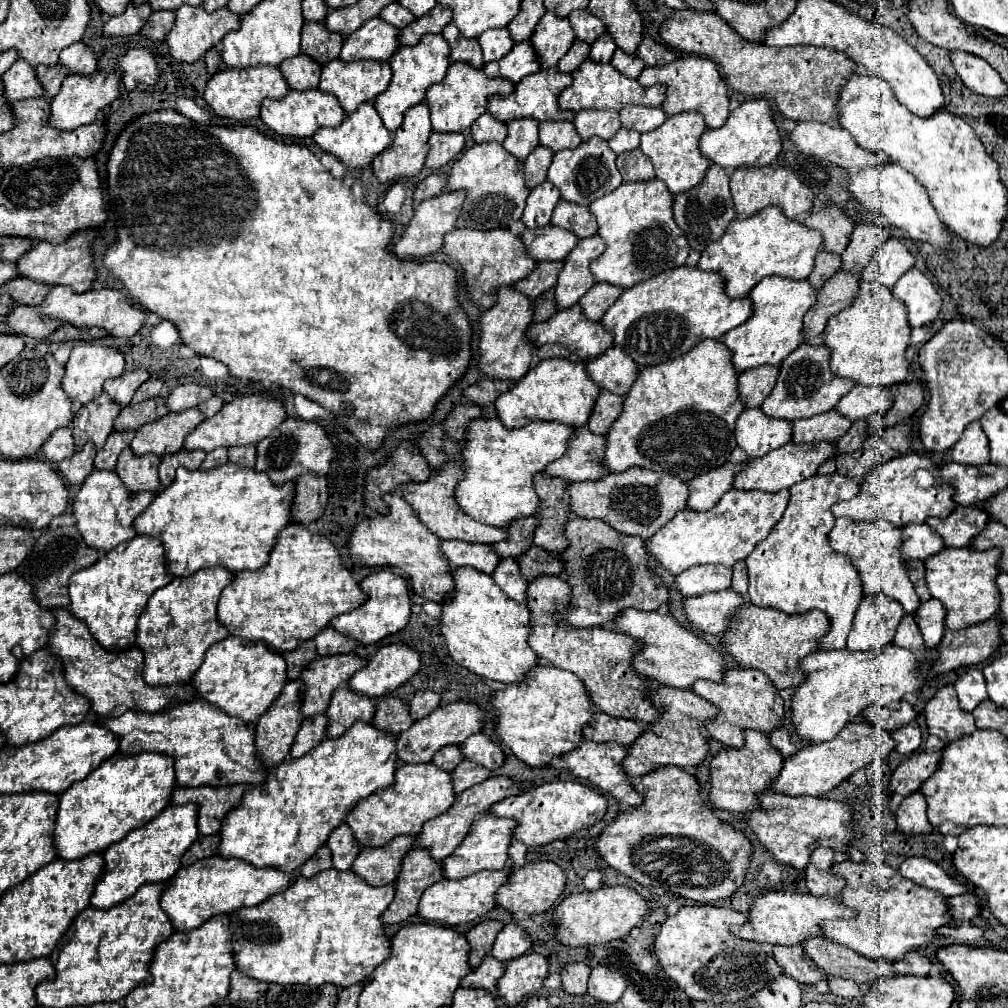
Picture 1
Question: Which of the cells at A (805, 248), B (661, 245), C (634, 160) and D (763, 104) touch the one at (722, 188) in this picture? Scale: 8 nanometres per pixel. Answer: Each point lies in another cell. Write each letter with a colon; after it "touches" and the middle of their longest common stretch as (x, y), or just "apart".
A: touches (721, 237)
B: touches (677, 224)
C: apart
D: touches (722, 166)

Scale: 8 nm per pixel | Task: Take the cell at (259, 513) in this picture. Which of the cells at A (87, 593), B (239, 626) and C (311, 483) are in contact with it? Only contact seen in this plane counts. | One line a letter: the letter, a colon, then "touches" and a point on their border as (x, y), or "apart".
A: touches (164, 550)
B: touches (269, 553)
C: touches (293, 503)

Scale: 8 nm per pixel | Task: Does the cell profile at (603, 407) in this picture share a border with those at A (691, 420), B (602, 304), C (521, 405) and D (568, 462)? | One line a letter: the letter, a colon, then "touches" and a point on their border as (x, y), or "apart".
A: touches (618, 416)
B: apart
C: touches (594, 407)
D: touches (593, 433)

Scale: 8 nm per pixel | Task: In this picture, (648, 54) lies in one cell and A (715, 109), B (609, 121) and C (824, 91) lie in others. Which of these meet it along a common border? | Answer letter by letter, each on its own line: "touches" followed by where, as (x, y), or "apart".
A: touches (661, 65)
B: apart
C: touches (670, 47)

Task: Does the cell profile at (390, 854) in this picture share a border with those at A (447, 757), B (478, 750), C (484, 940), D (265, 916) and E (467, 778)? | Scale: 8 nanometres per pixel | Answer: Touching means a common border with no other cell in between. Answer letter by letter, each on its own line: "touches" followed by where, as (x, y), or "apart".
A: apart
B: apart
C: apart
D: touches (367, 882)
E: apart

